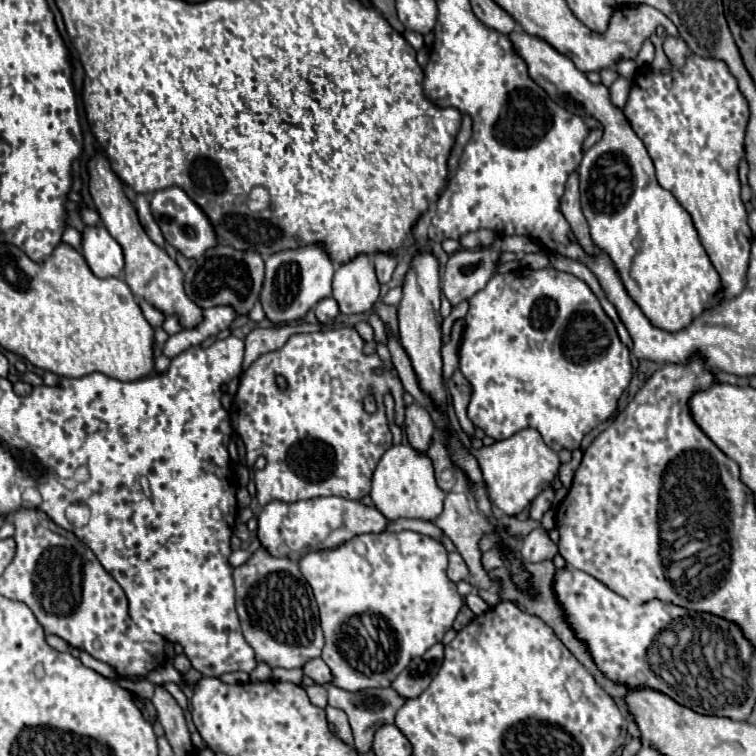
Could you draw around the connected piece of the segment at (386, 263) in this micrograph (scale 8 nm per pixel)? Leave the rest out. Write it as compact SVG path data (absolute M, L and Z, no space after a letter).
M375 253L375 255L371 257L371 261L373 261L373 265L375 265L379 283L387 283L387 281L391 279L393 271L395 271L395 265L397 265L399 257L393 255L393 253Z

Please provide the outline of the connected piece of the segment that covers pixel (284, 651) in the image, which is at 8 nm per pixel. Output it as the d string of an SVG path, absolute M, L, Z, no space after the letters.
M257 549L253 557L235 569L235 591L237 591L237 613L241 619L241 629L247 643L255 649L257 661L265 661L271 667L303 667L309 659L319 657L323 649L323 631L319 627L319 611L313 599L313 591L299 571L299 565L291 559L271 557L265 549Z

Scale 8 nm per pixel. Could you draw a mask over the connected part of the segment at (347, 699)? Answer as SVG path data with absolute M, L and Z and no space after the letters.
M327 685L327 693L329 693L329 705L337 707L337 709L343 709L347 713L351 729L353 729L353 735L355 735L355 749L357 751L369 751L371 743L373 743L375 731L381 725L385 725L385 723L393 723L395 713L407 701L393 687L387 687L387 689L367 689L367 691L355 691L355 693L351 693L351 691L339 689L335 685Z

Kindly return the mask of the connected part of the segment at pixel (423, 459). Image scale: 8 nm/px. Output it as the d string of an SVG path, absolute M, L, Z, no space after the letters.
M407 443L393 445L383 459L379 461L375 475L373 475L373 487L371 487L371 499L375 507L387 517L387 519L427 519L435 521L437 515L443 511L443 499L445 493L439 489L433 473L433 463L427 457L427 453L421 453L413 449Z

